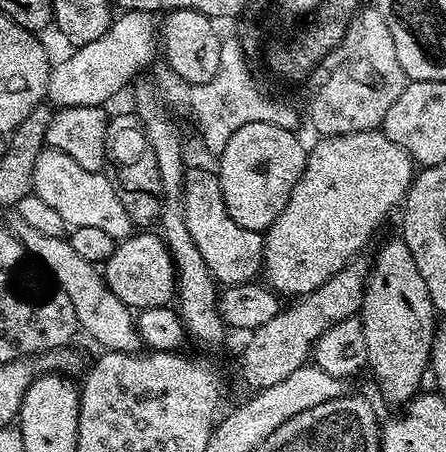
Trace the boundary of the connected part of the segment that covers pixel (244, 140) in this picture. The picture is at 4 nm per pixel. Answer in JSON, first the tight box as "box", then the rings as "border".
{"box":[215,123,307,232],"border":[[[251,123],[239,128],[227,141],[227,146],[219,155],[221,163],[215,166],[215,173],[223,192],[223,204],[227,204],[227,212],[231,220],[239,224],[239,228],[264,232],[276,220],[279,212],[287,208],[287,200],[291,200],[291,188],[295,188],[295,184],[299,184],[299,176],[303,176],[307,153],[307,146],[295,135],[293,130],[276,127],[275,124]]]}

